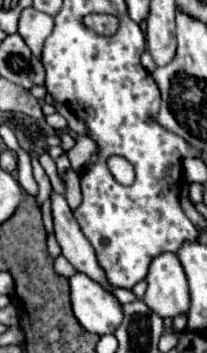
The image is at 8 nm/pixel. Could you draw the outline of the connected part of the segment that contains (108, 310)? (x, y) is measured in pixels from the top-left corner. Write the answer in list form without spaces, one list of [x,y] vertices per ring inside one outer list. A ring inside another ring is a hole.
[[[77,272],[71,282],[71,306],[79,324],[93,334],[113,334],[123,320],[123,306],[115,296],[91,280],[87,274]]]

